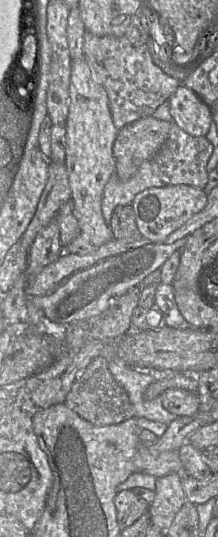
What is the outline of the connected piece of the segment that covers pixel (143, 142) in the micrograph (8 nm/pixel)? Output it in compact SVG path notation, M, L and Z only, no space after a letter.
M149 116L119 130L113 155L115 172L122 181L132 178L144 161L153 159L168 139L171 126L170 122Z

